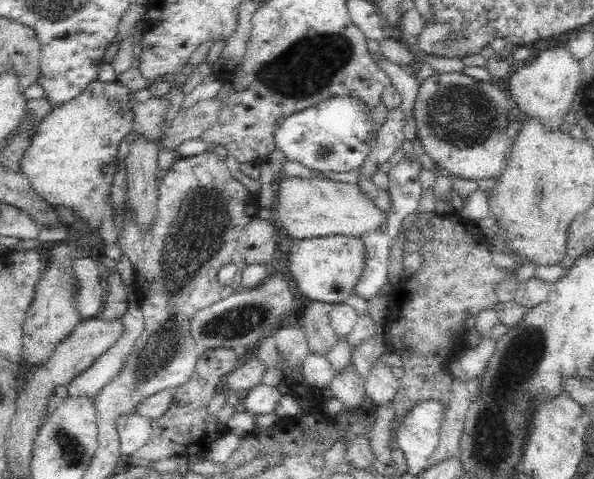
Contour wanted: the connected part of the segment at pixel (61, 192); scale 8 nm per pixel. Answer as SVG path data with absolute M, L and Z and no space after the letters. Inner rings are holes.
M92 81L86 89L66 103L56 103L35 131L30 135L30 146L20 159L20 169L27 175L34 191L49 204L72 207L78 222L99 238L102 252L116 262L120 261L122 250L118 249L118 227L114 224L114 208L110 199L110 184L116 175L119 155L118 146L122 139L133 131L132 106L128 102L128 87L122 83Z

